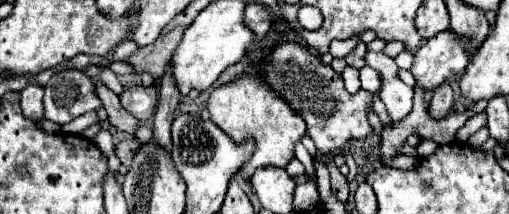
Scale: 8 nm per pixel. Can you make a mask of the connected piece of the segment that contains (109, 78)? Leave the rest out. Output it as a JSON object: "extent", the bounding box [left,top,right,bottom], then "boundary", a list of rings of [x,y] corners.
{"extent":[99,67,123,95],"boundary":[[[103,67],[101,69],[101,73],[99,73],[99,79],[111,89],[111,91],[115,91],[117,95],[121,95],[123,93],[123,85],[119,83],[119,79],[117,79],[117,75],[109,69],[109,67]]]}

